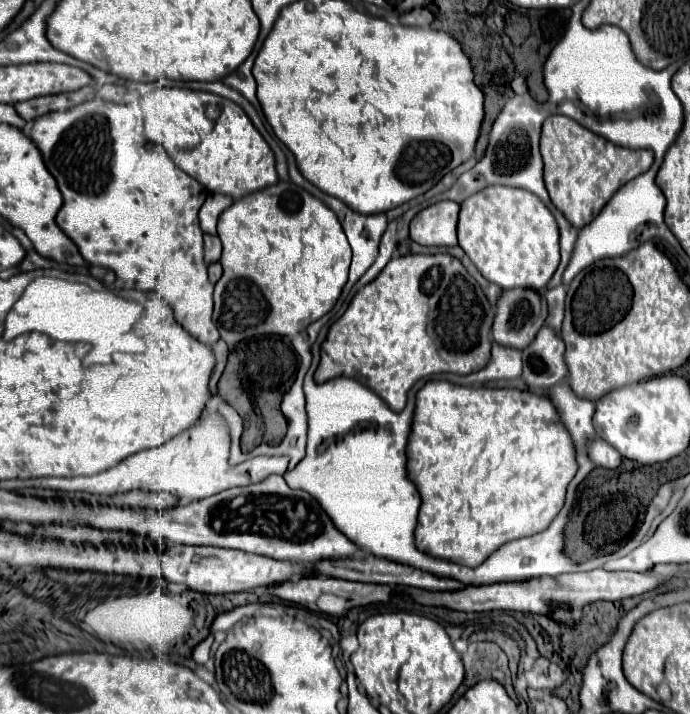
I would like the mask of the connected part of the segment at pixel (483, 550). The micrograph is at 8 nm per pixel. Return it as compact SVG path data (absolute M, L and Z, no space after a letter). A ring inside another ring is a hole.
M428 381L416 393L416 407L414 407L408 445L406 445L406 459L408 459L408 479L416 485L420 499L422 499L422 505L418 511L418 525L416 525L416 533L414 533L416 547L426 555L432 555L436 559L446 559L446 561L452 561L452 563L458 563L464 567L478 567L500 545L544 531L550 525L550 521L558 515L560 507L564 505L566 487L576 473L572 439L570 439L566 427L560 423L554 405L546 397L532 393L532 391L518 391L518 389L486 389L486 387L474 389L474 387L454 385L448 381Z

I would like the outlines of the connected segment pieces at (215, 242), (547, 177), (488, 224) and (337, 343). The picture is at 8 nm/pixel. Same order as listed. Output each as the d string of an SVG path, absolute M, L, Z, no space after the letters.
M204 235L204 261L208 265L210 263L216 263L220 259L220 253L222 253L220 239L218 237L212 237L212 235Z
M552 115L544 121L540 153L544 159L544 183L550 199L576 229L588 225L610 201L618 187L646 173L654 161L654 155L648 149L632 151L616 147L604 137L576 125L576 121L560 115Z
M492 185L470 195L460 209L458 245L478 271L502 289L544 289L560 263L558 225L550 209L532 193Z
M404 255L392 259L382 273L364 285L350 301L346 313L330 327L320 349L320 365L314 373L318 383L332 377L346 375L376 391L390 409L402 411L408 389L422 377L434 373L468 375L488 363L490 355L490 327L494 309L488 305L480 285L468 275L456 257L438 255Z

